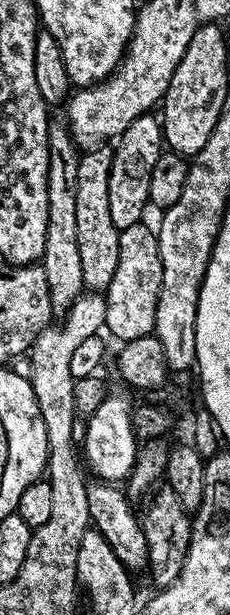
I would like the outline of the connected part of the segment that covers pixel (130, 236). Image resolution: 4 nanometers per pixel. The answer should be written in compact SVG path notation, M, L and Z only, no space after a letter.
M148 223L127 226L119 231L119 266L115 266L115 278L111 278L108 288L104 289L105 328L118 342L134 340L150 335L155 329L155 314L159 294L163 286L163 262L159 254L157 232L149 229Z

